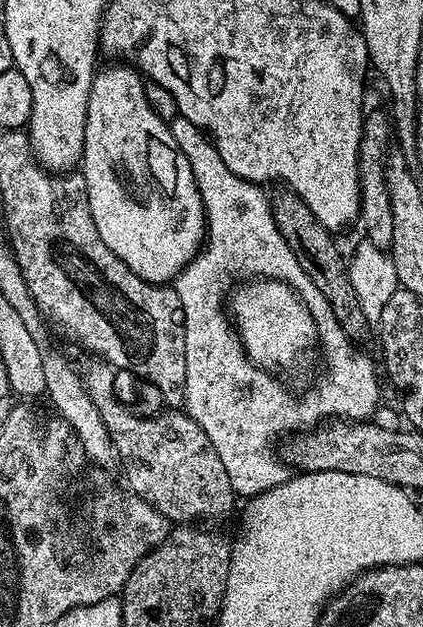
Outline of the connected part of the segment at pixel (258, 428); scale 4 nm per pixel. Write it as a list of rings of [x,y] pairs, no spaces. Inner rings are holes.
[[[179,115],[169,122],[169,127],[172,139],[176,139],[192,167],[206,212],[204,248],[182,268],[182,274],[172,283],[182,304],[182,325],[186,328],[184,409],[191,419],[200,423],[212,447],[216,447],[216,455],[220,455],[220,463],[224,463],[224,471],[228,471],[232,491],[242,499],[261,497],[264,491],[289,481],[292,476],[287,462],[274,454],[273,441],[277,437],[285,433],[297,434],[327,419],[369,422],[380,408],[378,400],[382,397],[382,389],[378,386],[373,359],[361,353],[358,350],[361,348],[344,335],[344,327],[336,321],[328,299],[324,299],[316,283],[308,279],[304,267],[300,267],[300,258],[284,241],[270,210],[270,197],[262,190],[265,188],[234,175],[224,159],[220,159],[220,151],[216,151],[213,141],[196,127],[196,123]],[[243,279],[283,281],[298,292],[312,315],[320,353],[322,349],[322,357],[326,360],[326,382],[308,390],[299,401],[274,378],[277,376],[273,372],[261,369],[250,360],[224,308],[232,286]]]

